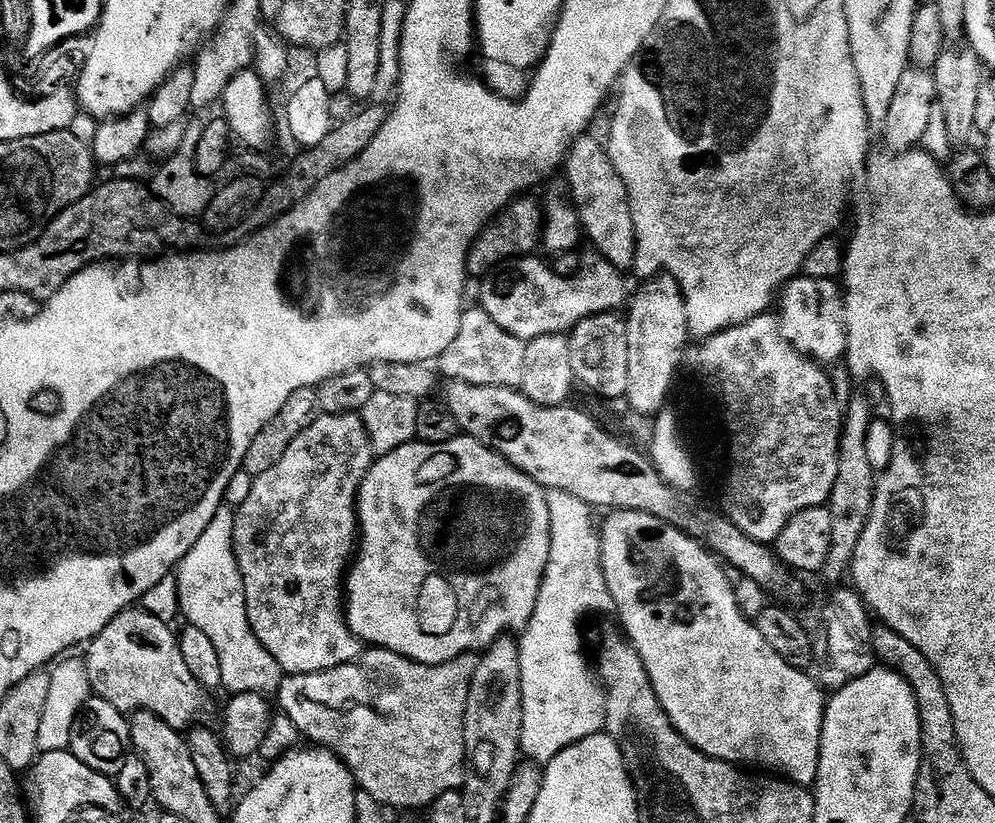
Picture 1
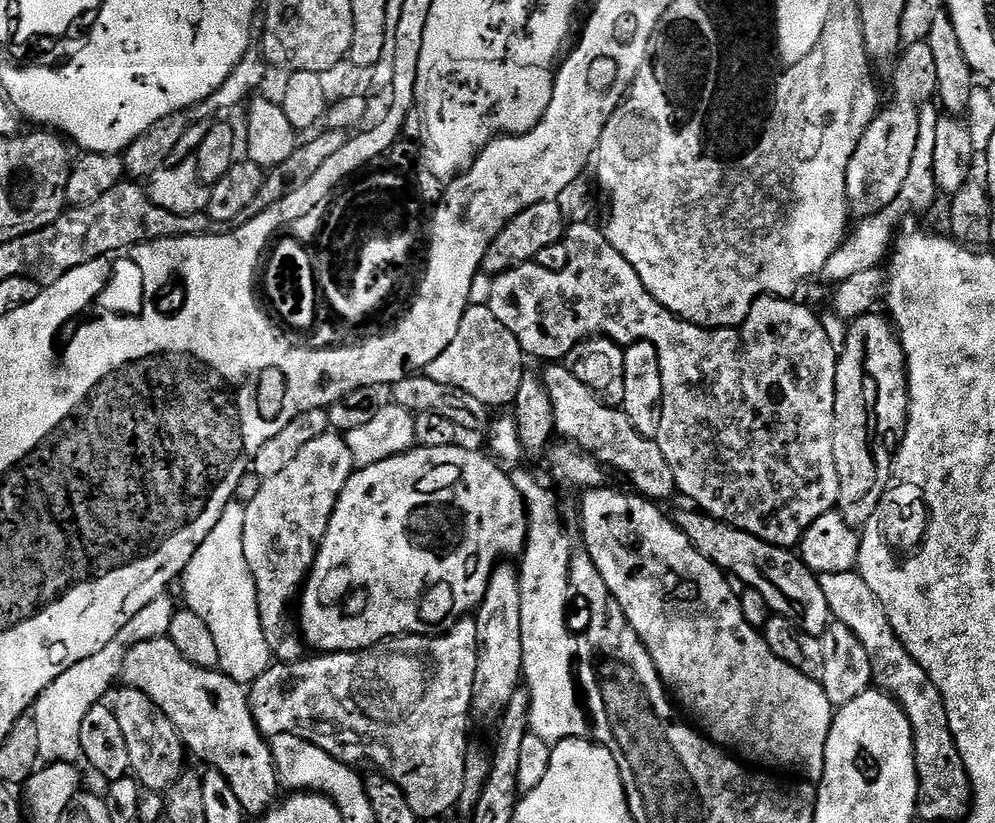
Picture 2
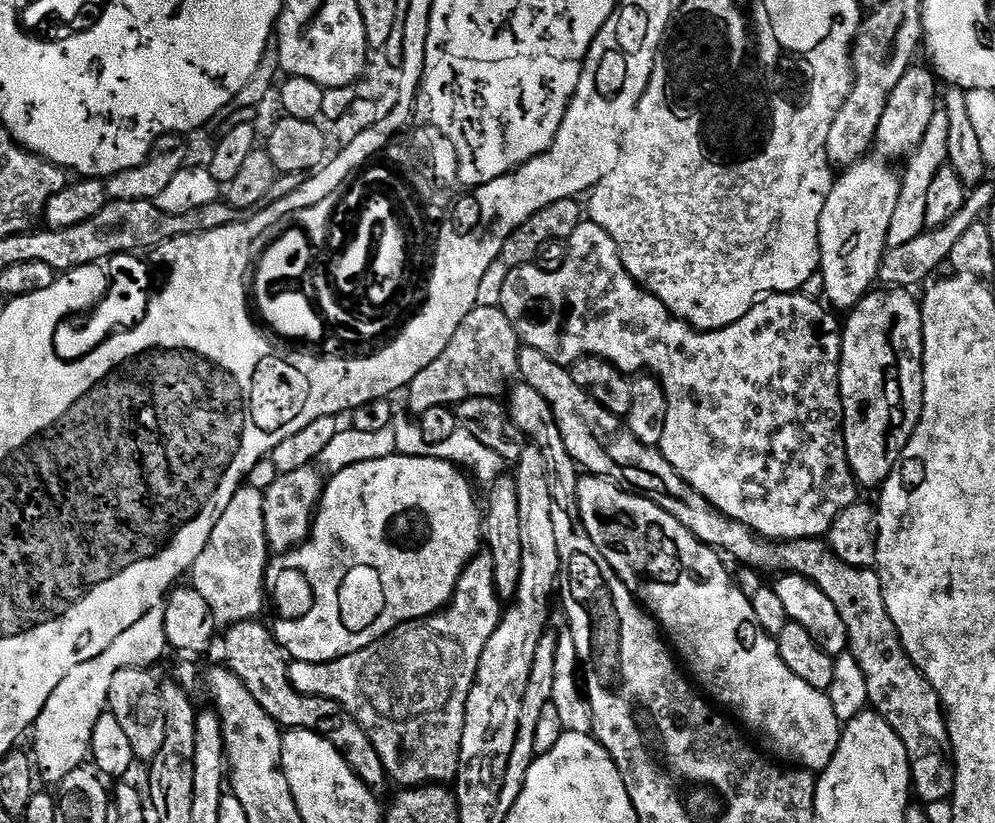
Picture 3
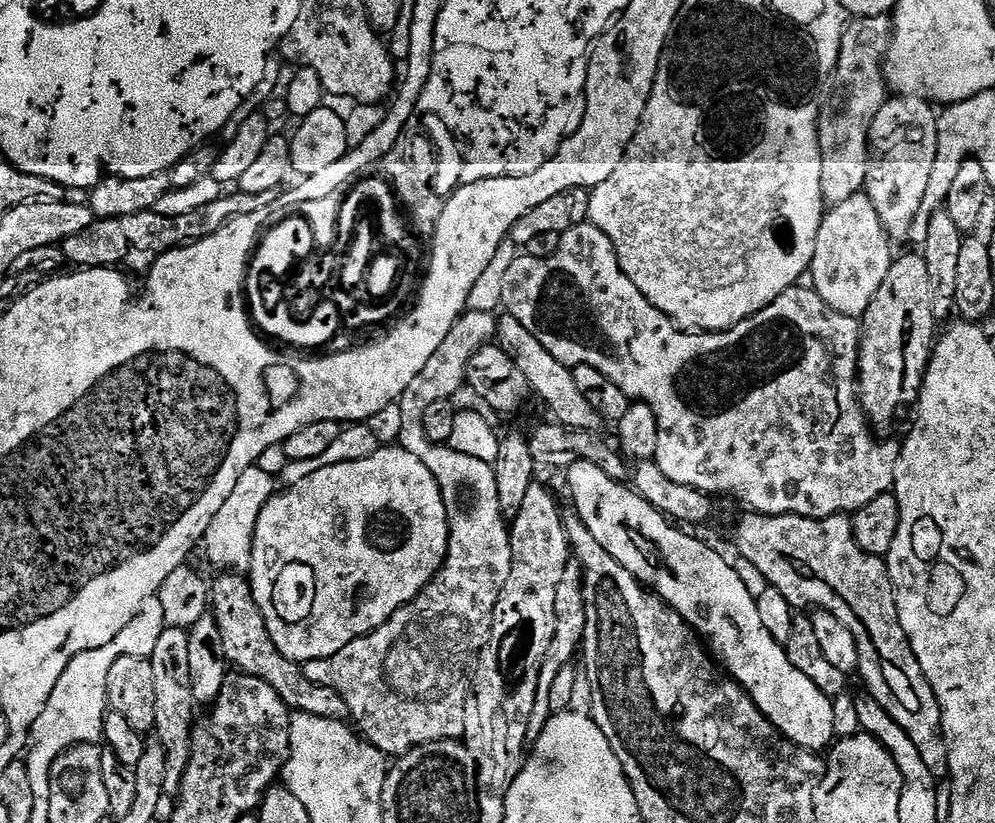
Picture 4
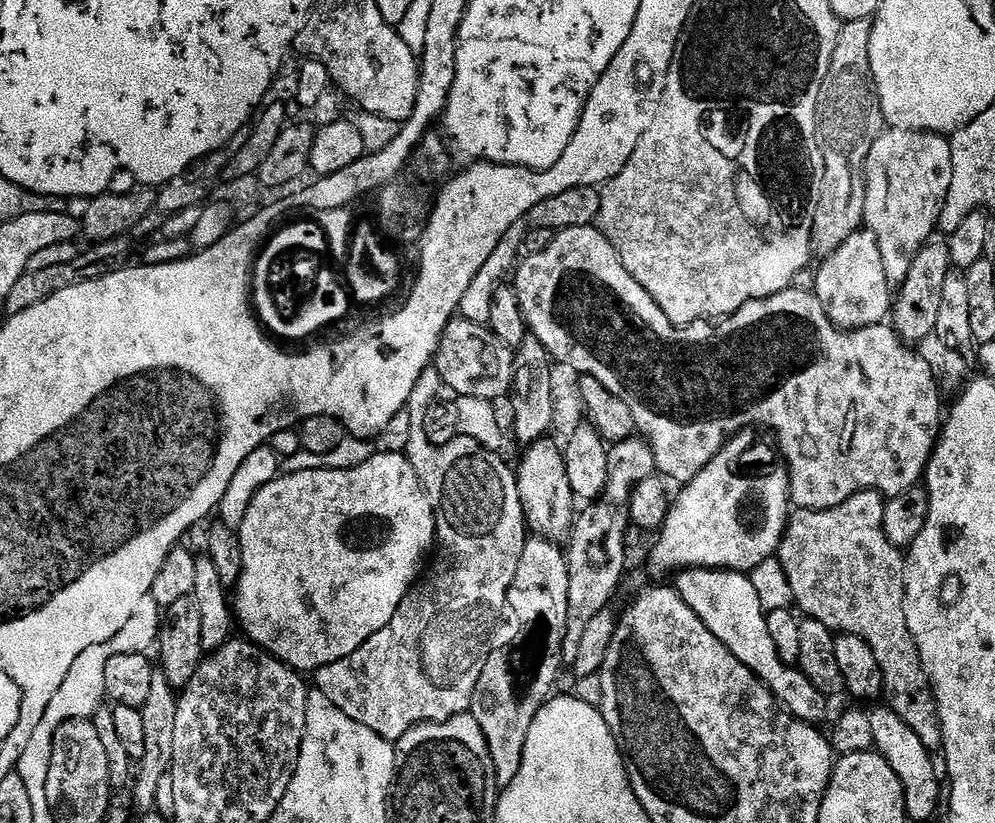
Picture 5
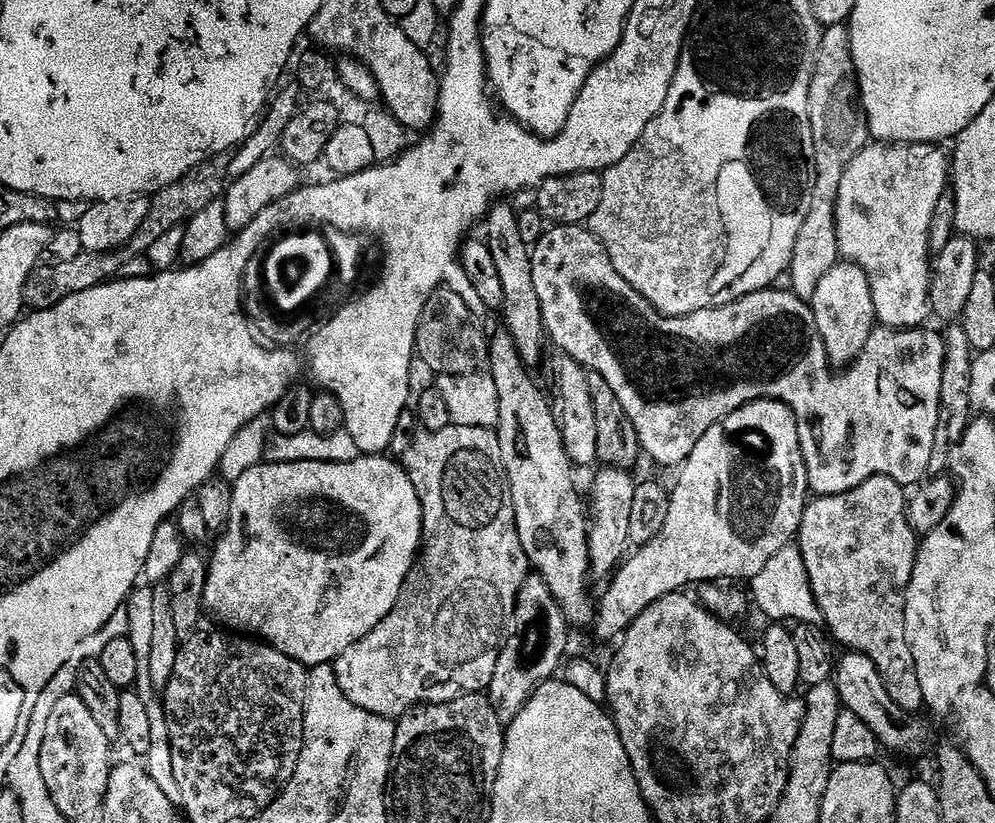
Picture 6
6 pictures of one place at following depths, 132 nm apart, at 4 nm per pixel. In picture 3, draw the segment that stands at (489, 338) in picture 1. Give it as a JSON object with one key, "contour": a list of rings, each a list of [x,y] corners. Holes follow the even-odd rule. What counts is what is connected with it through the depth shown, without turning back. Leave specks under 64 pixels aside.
{"contour":[[[473,308],[470,314],[454,330],[450,346],[413,378],[406,389],[408,404],[416,414],[434,406],[456,406],[471,397],[499,397],[520,371],[518,358],[522,341],[516,335],[510,318],[498,308]]]}

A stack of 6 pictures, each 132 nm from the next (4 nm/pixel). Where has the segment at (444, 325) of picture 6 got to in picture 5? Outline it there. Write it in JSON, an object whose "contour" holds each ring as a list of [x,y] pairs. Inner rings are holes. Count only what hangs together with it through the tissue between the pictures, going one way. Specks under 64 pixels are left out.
{"contour":[[[449,320],[435,349],[434,367],[440,375],[441,385],[456,392],[457,397],[499,402],[512,390],[512,352],[493,334],[491,328],[475,320]]]}

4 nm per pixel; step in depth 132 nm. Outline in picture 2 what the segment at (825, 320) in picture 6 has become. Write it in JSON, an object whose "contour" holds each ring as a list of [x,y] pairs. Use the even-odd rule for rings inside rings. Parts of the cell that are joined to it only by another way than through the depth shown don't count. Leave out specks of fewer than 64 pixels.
{"contour":[[[899,102],[881,107],[876,115],[867,121],[868,129],[863,129],[858,150],[854,150],[854,158],[850,158],[850,166],[846,170],[846,194],[850,212],[853,217],[872,216],[875,212],[883,212],[898,198],[902,190],[902,182],[906,182],[906,174],[910,174],[910,161],[914,158],[914,146],[918,146],[918,130],[920,129],[920,113],[915,107]]]}

